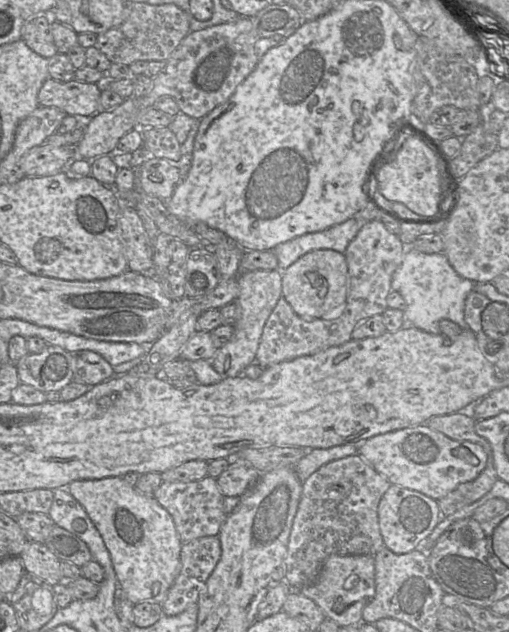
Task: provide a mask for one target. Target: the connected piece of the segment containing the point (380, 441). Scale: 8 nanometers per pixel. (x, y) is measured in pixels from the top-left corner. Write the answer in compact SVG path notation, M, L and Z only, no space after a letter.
M426 423L373 436L358 444L358 454L391 484L416 490L436 501L459 484L474 480L485 468L487 461L487 454L479 444L453 440L431 429Z

